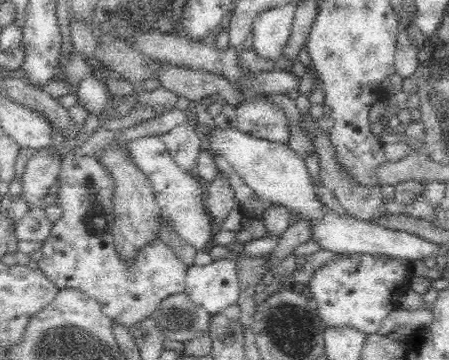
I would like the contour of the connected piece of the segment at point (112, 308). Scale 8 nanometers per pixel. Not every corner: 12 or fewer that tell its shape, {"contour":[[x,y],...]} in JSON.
{"contour":[[68,154],[38,262],[128,330],[185,292],[189,265],[156,237],[113,240],[114,182]]}

